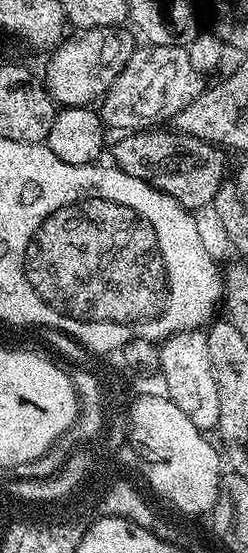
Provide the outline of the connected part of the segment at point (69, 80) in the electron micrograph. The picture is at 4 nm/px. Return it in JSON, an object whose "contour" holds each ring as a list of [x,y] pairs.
{"contour":[[[85,27],[83,29],[73,30],[71,33],[65,38],[63,41],[55,44],[52,56],[48,59],[48,68],[45,69],[44,75],[42,74],[42,82],[47,90],[48,98],[52,100],[53,103],[59,105],[60,107],[87,107],[89,105],[95,104],[96,102],[103,96],[104,92],[108,90],[108,87],[112,82],[114,82],[117,76],[120,75],[120,70],[124,68],[124,66],[128,63],[128,58],[134,53],[134,46],[132,47],[132,43],[127,39],[124,35],[119,35],[119,30],[116,27]]]}

